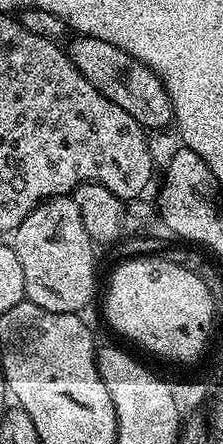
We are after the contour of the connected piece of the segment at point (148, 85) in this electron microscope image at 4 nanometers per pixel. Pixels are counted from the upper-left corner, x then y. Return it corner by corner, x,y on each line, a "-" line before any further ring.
76,35
71,45
66,45
67,57
81,70
81,76
89,86
93,86
109,102
121,106
125,114
129,114
144,130
163,128
173,120
171,96
163,84
163,79
149,66
145,66
137,58
125,54
117,46
109,42
101,42
101,38

